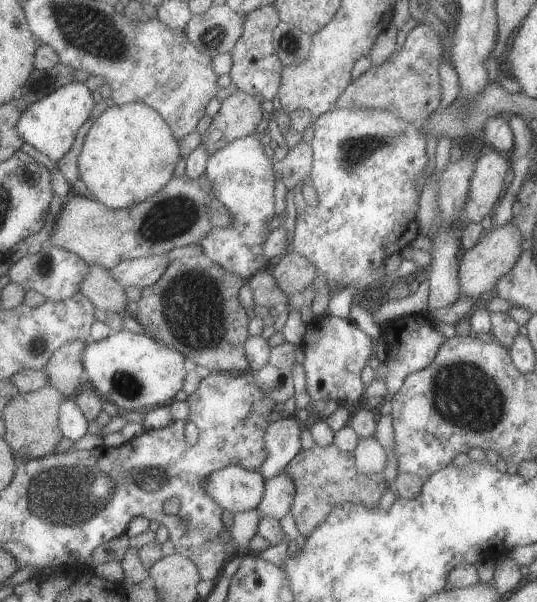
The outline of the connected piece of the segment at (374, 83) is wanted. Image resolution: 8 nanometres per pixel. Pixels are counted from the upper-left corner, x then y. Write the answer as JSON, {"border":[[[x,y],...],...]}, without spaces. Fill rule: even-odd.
{"border":[[[418,23],[401,38],[402,48],[381,65],[371,67],[342,91],[336,101],[336,108],[386,109],[399,116],[407,123],[418,123],[426,120],[440,100],[438,83],[438,60],[440,54],[447,58],[447,46],[442,46],[436,37],[434,28],[428,24]]]}

